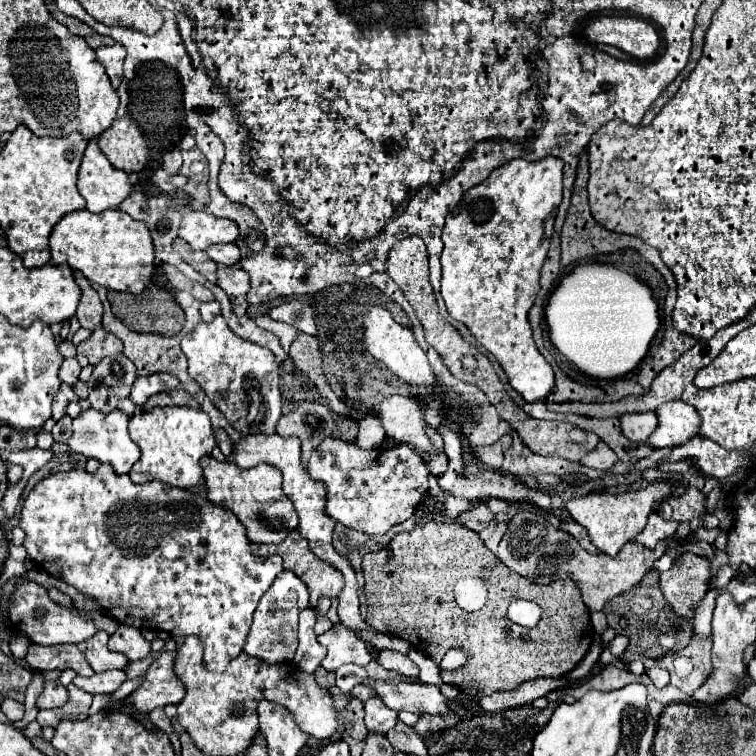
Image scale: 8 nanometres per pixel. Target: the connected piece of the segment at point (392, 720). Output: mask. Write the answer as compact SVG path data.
M377 697L365 701L365 725L373 733L385 735L397 723L397 711L385 707Z

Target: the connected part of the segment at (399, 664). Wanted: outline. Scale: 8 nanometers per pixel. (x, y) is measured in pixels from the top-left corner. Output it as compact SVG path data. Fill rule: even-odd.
M381 651L379 653L379 663L397 675L403 675L407 679L417 679L419 677L419 667L407 657L397 651Z

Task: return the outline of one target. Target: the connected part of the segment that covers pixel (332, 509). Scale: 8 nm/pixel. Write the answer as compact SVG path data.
M327 437L311 453L307 471L327 485L327 513L345 527L383 535L393 525L407 521L427 493L427 467L407 443L389 449L361 449L355 443Z

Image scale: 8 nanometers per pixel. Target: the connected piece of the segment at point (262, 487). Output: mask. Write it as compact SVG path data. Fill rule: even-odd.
M207 455L201 461L203 477L207 483L207 499L215 505L231 509L241 525L247 529L247 537L253 543L281 543L299 523L297 511L291 499L283 493L283 477L273 465L257 465L253 469L239 469L235 463L217 461Z

